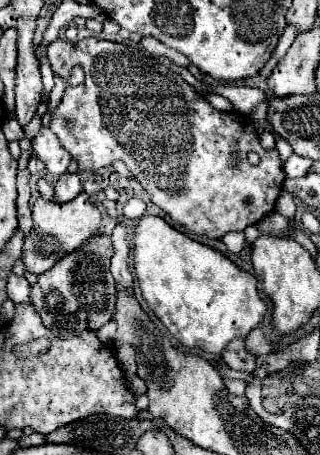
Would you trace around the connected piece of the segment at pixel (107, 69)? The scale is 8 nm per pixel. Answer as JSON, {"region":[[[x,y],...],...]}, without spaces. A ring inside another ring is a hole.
{"region":[[[85,38],[79,42],[67,42],[67,40],[55,40],[49,50],[47,50],[51,68],[55,74],[59,74],[61,78],[69,78],[71,68],[73,66],[83,66],[85,70],[85,82],[83,86],[67,86],[61,102],[57,104],[53,116],[51,116],[51,124],[49,128],[55,132],[55,136],[59,138],[59,142],[65,146],[65,150],[79,162],[81,170],[99,170],[103,166],[111,166],[111,162],[115,160],[123,160],[125,166],[131,170],[131,174],[135,176],[135,180],[149,192],[153,204],[157,204],[161,210],[165,210],[173,220],[177,220],[179,224],[183,224],[189,232],[195,232],[199,236],[207,236],[207,238],[223,238],[227,232],[243,232],[247,226],[257,224],[263,216],[271,214],[275,210],[275,202],[283,190],[283,180],[287,178],[287,174],[283,174],[283,162],[279,158],[277,150],[267,150],[259,144],[259,134],[255,132],[255,126],[251,122],[251,118],[247,114],[239,114],[239,112],[221,112],[215,110],[199,92],[195,92],[179,74],[171,72],[165,64],[161,64],[155,56],[145,54],[139,48],[131,48],[125,44],[117,44],[117,42],[107,42],[107,40],[97,40],[97,38]],[[249,152],[257,152],[259,154],[259,164],[251,166],[247,160]]]}

